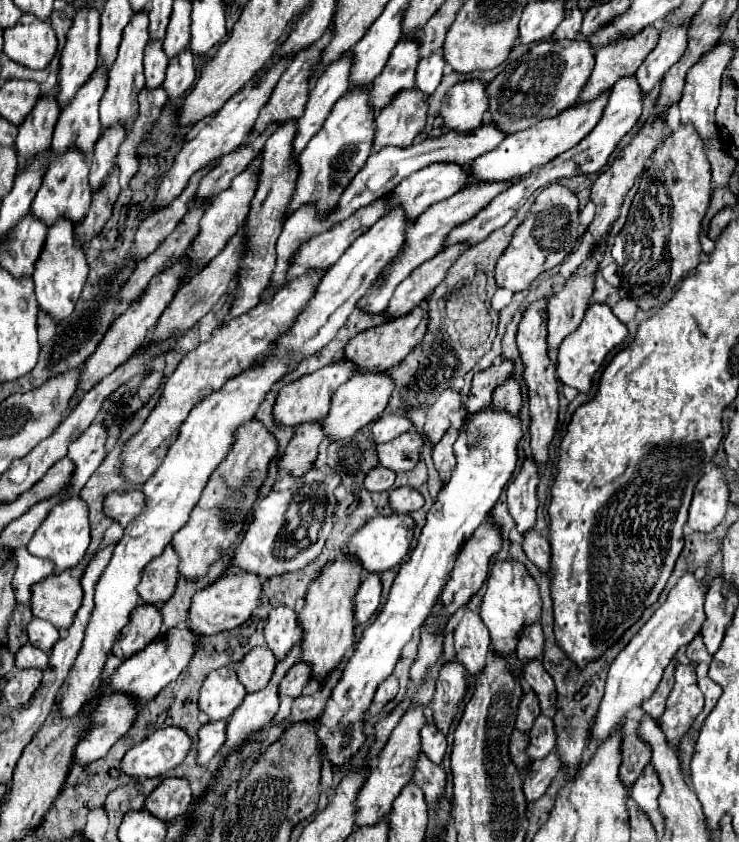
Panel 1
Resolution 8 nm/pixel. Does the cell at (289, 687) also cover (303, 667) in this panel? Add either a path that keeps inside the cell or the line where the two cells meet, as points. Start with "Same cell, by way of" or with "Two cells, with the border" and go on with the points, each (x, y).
Same cell, by way of (296, 684)

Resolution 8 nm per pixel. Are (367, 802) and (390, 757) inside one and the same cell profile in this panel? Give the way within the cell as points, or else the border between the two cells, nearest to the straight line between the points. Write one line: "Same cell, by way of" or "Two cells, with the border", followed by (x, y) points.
Same cell, by way of (382, 780)

